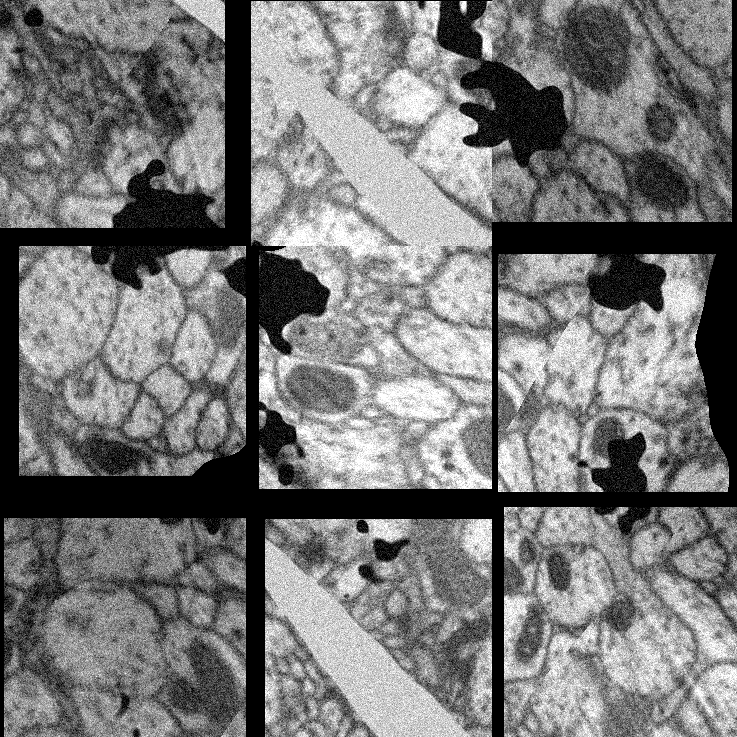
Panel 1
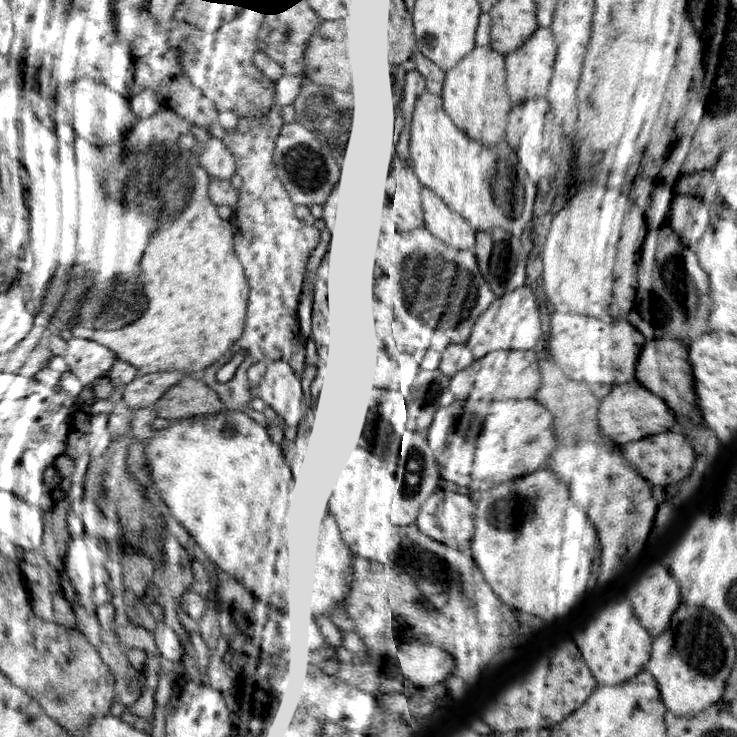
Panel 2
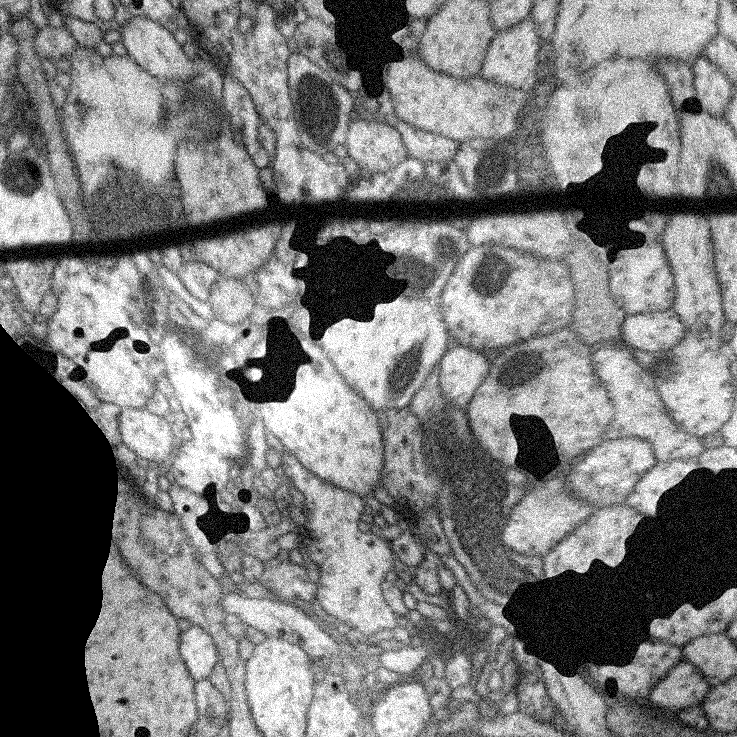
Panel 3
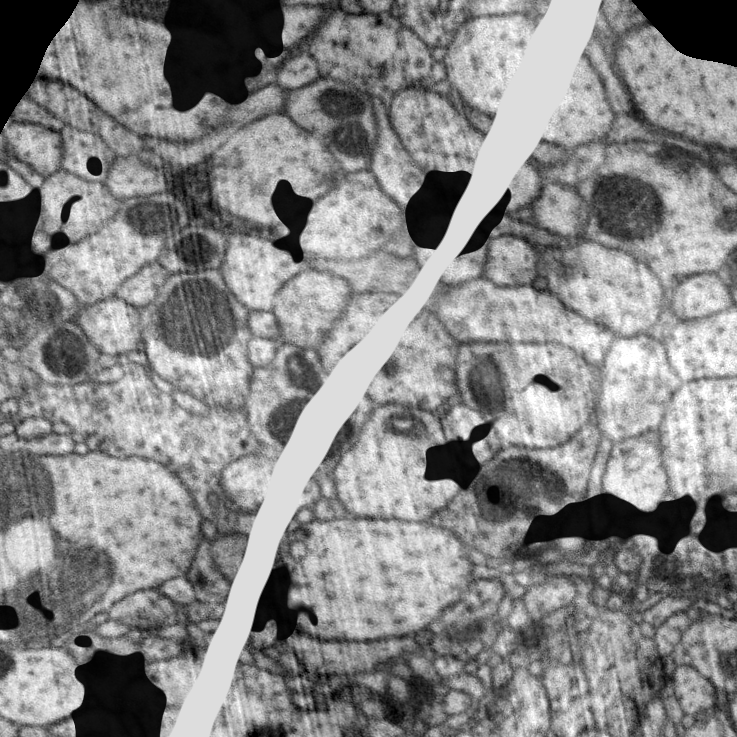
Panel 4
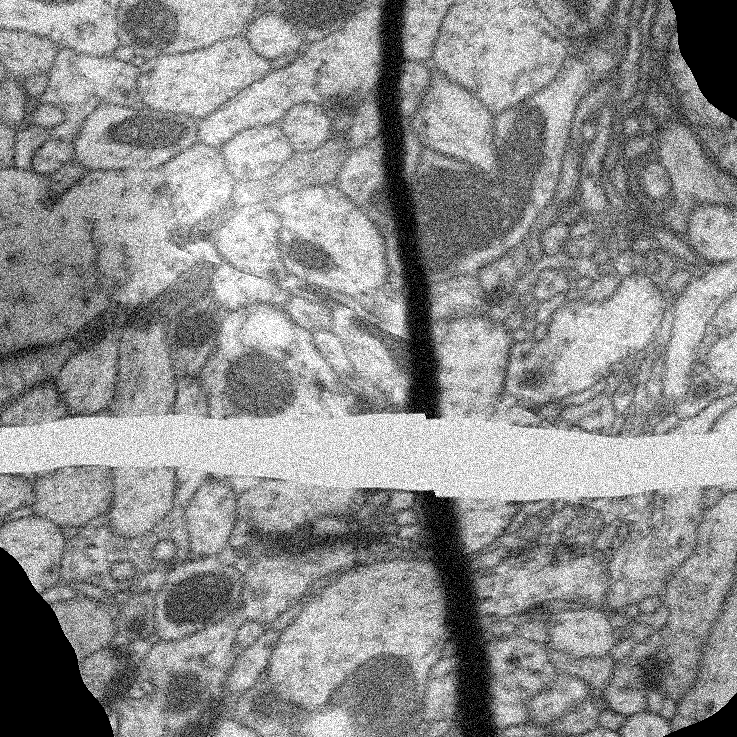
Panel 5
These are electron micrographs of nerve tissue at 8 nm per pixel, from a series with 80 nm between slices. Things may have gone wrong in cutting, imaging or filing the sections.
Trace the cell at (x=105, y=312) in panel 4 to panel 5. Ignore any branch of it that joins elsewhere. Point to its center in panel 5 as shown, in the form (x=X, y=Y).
(x=210, y=511)

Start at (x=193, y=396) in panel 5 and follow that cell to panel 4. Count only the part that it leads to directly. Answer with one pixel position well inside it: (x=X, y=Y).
(x=140, y=290)

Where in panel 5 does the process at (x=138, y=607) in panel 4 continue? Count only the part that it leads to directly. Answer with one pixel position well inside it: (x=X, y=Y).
(x=440, y=702)

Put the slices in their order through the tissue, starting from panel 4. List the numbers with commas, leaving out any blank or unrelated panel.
4, 2, 1, 3, 5

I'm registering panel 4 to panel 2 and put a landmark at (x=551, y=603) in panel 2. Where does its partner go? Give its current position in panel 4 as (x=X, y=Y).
(x=580, y=408)

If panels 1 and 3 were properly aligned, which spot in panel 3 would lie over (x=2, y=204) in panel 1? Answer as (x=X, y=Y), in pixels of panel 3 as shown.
(x=188, y=553)

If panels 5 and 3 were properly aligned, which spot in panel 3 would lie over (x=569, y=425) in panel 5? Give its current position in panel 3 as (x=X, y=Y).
(x=269, y=520)

